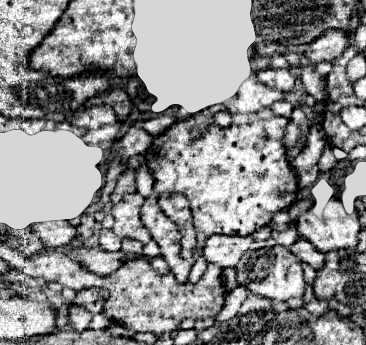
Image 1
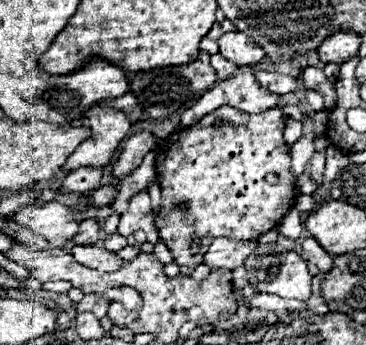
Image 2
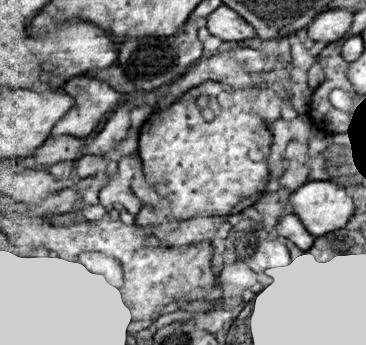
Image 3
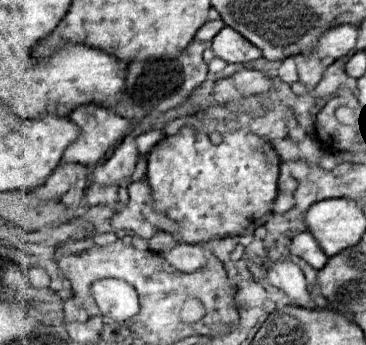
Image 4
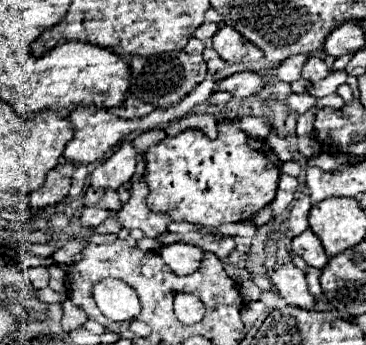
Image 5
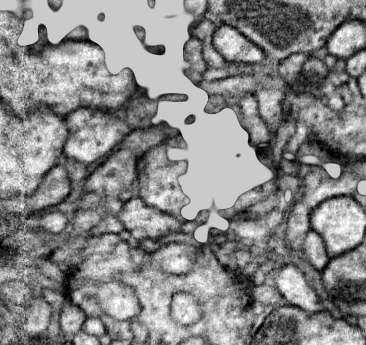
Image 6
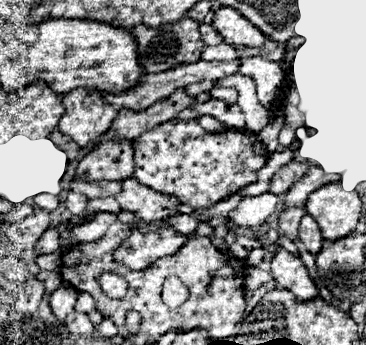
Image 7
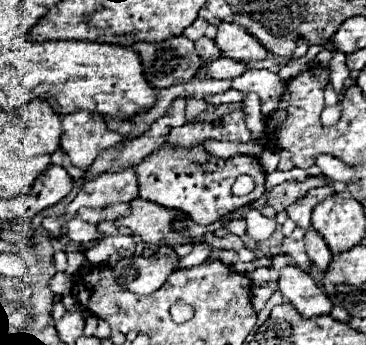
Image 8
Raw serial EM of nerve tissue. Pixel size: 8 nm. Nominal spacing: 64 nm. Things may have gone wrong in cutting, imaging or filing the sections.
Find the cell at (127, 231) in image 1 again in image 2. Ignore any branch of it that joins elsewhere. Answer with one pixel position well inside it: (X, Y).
(139, 216)

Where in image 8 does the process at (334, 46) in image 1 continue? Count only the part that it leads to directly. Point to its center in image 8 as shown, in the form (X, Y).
(359, 33)

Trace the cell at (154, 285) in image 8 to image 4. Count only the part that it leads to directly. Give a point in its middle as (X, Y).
(189, 258)

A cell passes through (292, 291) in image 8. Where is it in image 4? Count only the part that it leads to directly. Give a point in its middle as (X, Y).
(287, 276)

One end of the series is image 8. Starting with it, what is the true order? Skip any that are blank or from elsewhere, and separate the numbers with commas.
8, 7, 6, 5, 4, 3, 2, 1

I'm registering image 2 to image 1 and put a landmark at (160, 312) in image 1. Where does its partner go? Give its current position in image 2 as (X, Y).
(168, 314)

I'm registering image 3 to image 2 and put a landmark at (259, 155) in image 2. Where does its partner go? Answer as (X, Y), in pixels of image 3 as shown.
(242, 132)

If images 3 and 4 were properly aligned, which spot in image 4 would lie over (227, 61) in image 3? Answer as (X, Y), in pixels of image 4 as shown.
(233, 83)

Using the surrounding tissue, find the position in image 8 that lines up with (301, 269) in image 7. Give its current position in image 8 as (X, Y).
(308, 284)

